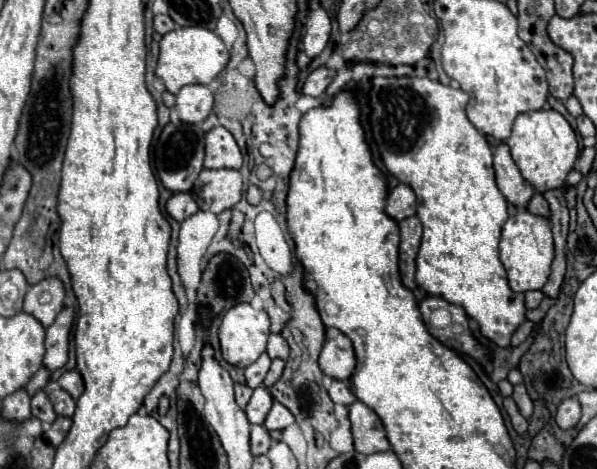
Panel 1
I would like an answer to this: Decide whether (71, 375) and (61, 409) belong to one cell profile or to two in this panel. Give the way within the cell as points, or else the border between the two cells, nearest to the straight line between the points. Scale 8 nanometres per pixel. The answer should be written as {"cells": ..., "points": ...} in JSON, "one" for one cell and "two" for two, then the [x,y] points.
{"cells":"two","points":[[59,387],[62,387],[64,390],[66,390],[66,392],[68,392],[68,394],[71,394],[72,398],[76,401]]}

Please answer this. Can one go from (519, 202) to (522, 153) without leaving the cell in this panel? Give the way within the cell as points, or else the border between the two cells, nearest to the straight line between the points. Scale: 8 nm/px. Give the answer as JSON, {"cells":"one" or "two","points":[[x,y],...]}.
{"cells":"two","points":[[506,141],[516,166],[520,169],[522,176],[535,188],[535,192]]}

